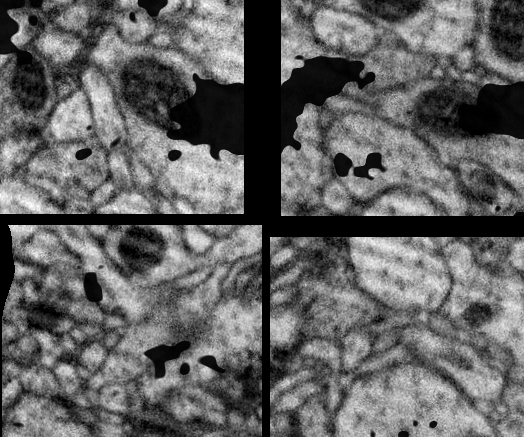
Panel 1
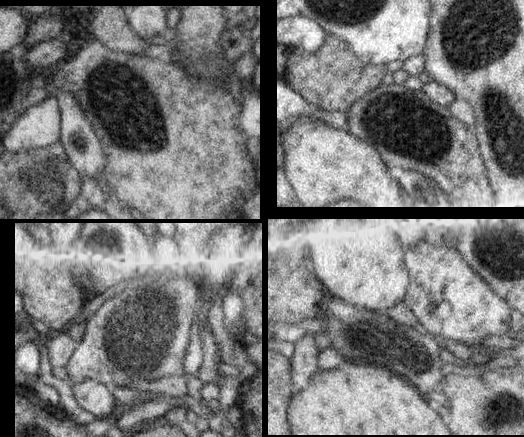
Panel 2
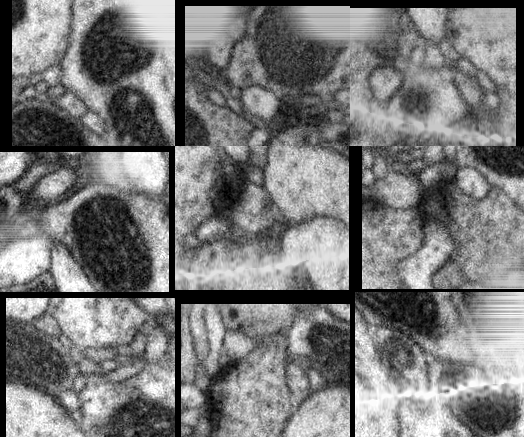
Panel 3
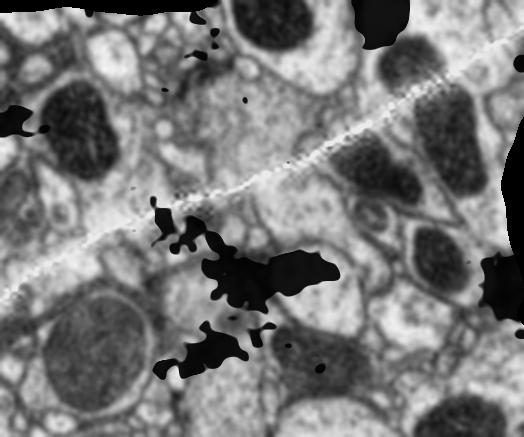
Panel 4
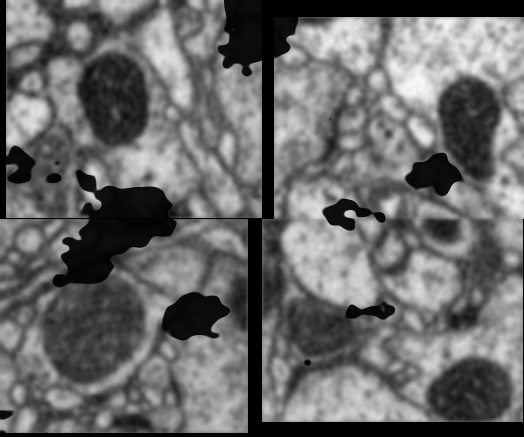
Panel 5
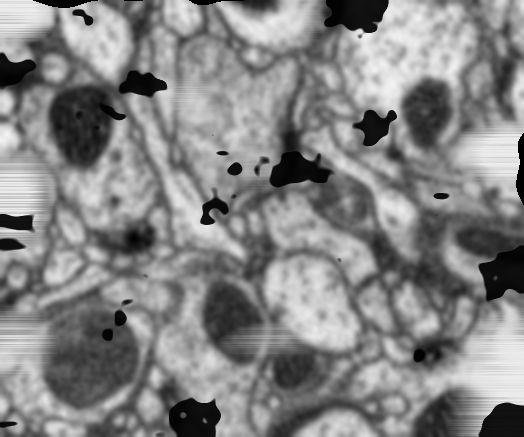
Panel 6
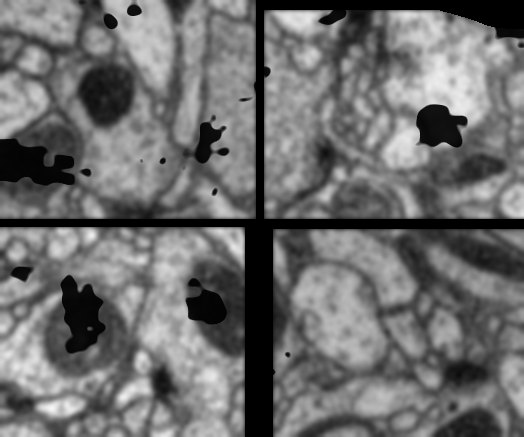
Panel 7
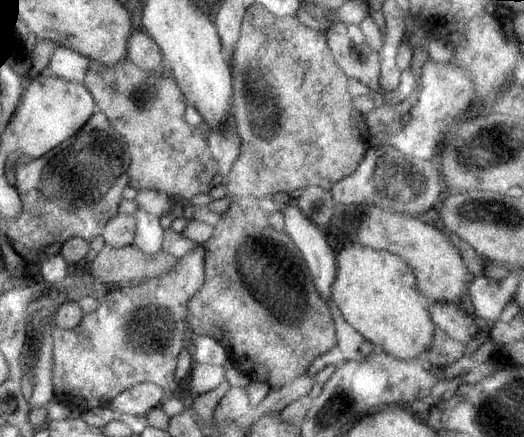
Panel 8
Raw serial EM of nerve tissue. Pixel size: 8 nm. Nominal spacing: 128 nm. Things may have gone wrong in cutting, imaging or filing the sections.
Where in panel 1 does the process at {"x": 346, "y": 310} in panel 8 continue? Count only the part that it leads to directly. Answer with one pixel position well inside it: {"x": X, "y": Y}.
{"x": 390, "y": 254}

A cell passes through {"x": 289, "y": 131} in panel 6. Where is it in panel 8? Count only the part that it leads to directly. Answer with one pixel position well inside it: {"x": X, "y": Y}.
{"x": 297, "y": 124}

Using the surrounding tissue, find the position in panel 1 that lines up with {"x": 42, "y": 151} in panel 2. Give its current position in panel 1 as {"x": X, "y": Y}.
{"x": 73, "y": 142}

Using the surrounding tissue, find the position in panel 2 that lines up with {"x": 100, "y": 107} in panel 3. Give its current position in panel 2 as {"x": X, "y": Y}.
{"x": 457, "y": 90}

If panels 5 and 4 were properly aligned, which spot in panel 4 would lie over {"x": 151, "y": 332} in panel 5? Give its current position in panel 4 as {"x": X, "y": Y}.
{"x": 152, "y": 357}

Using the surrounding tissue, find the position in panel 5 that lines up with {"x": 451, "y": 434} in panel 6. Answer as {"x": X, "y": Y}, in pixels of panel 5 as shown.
{"x": 465, "y": 403}

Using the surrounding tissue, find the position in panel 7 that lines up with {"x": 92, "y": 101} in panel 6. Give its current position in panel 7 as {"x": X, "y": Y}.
{"x": 127, "y": 74}

